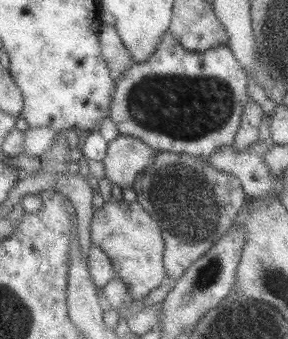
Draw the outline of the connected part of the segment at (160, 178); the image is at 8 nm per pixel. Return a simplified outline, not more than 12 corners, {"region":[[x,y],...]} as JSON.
{"region":[[167,151],[139,175],[167,276],[227,237],[250,198],[232,174]]}

